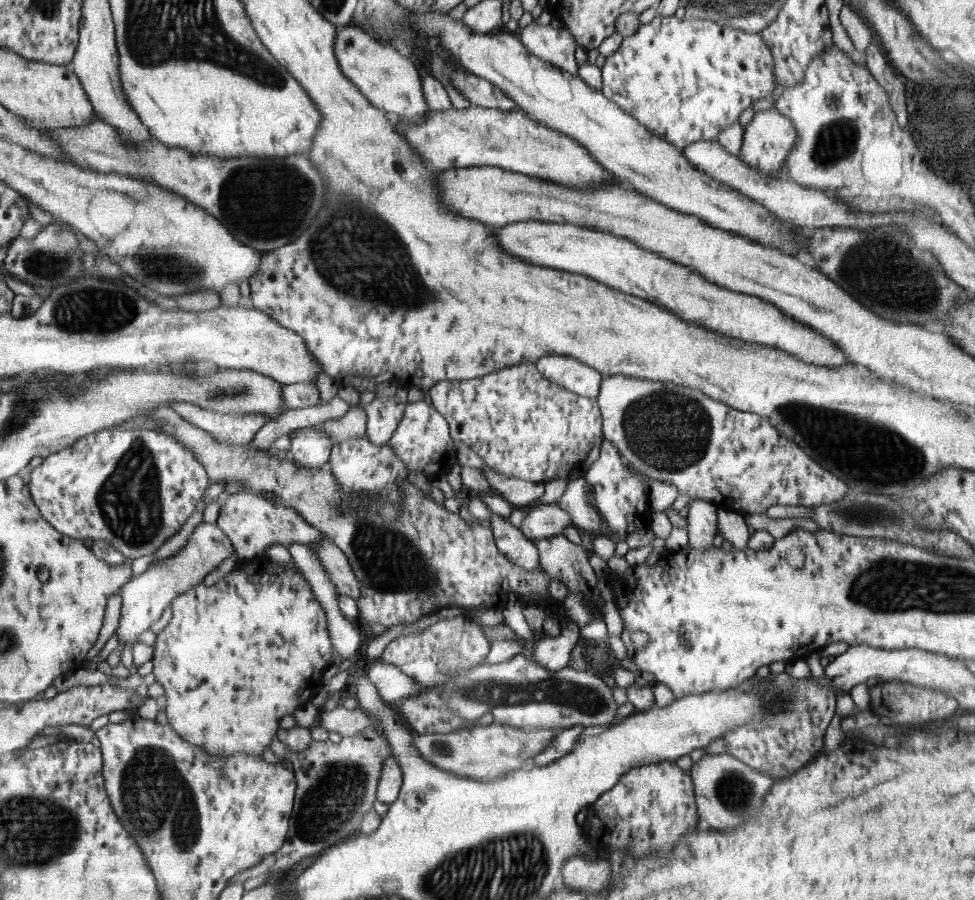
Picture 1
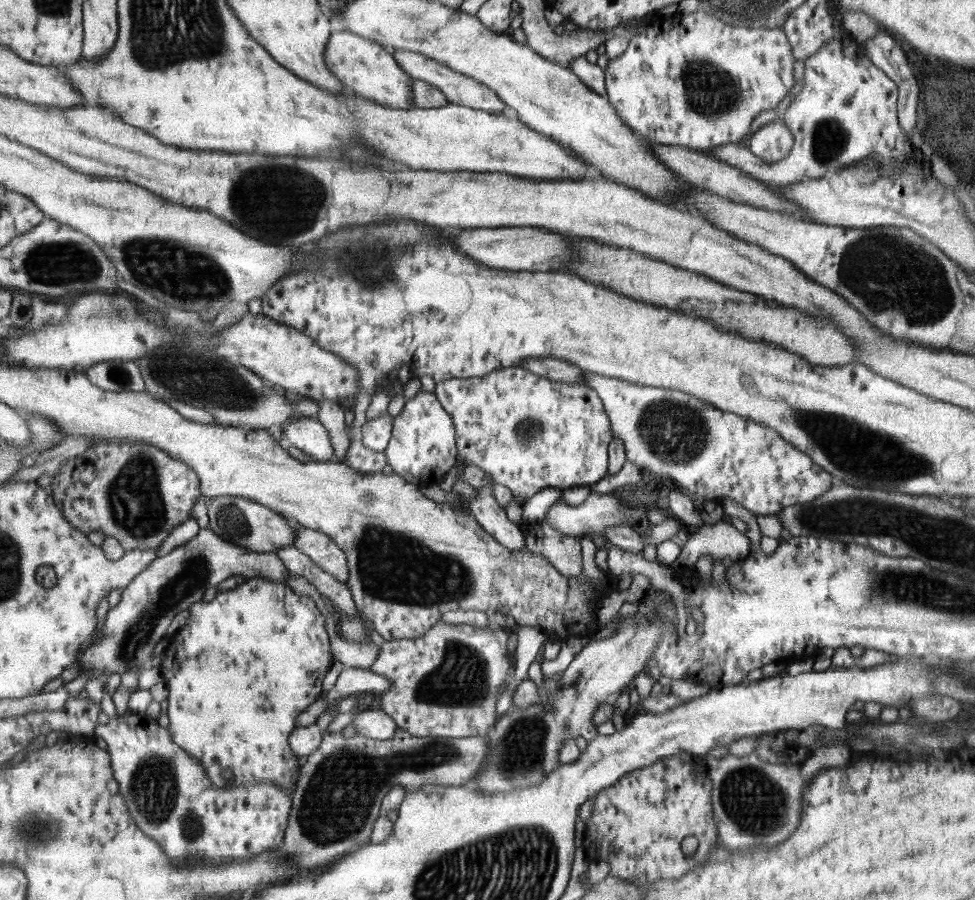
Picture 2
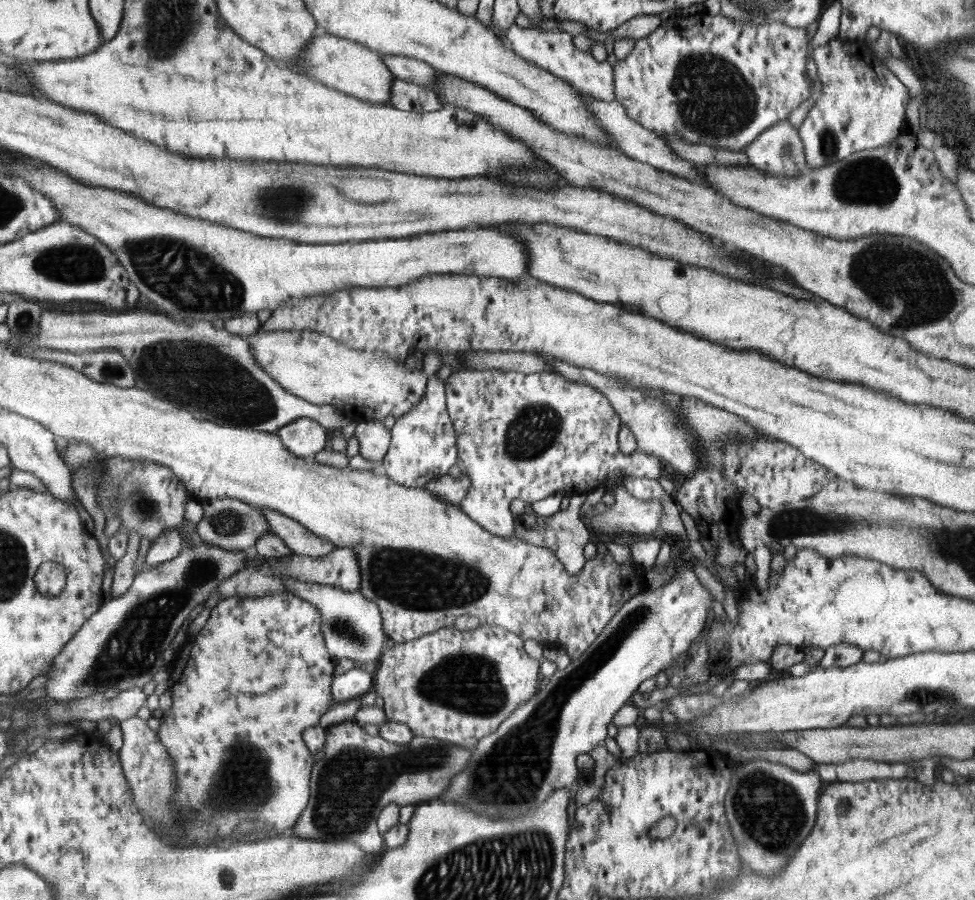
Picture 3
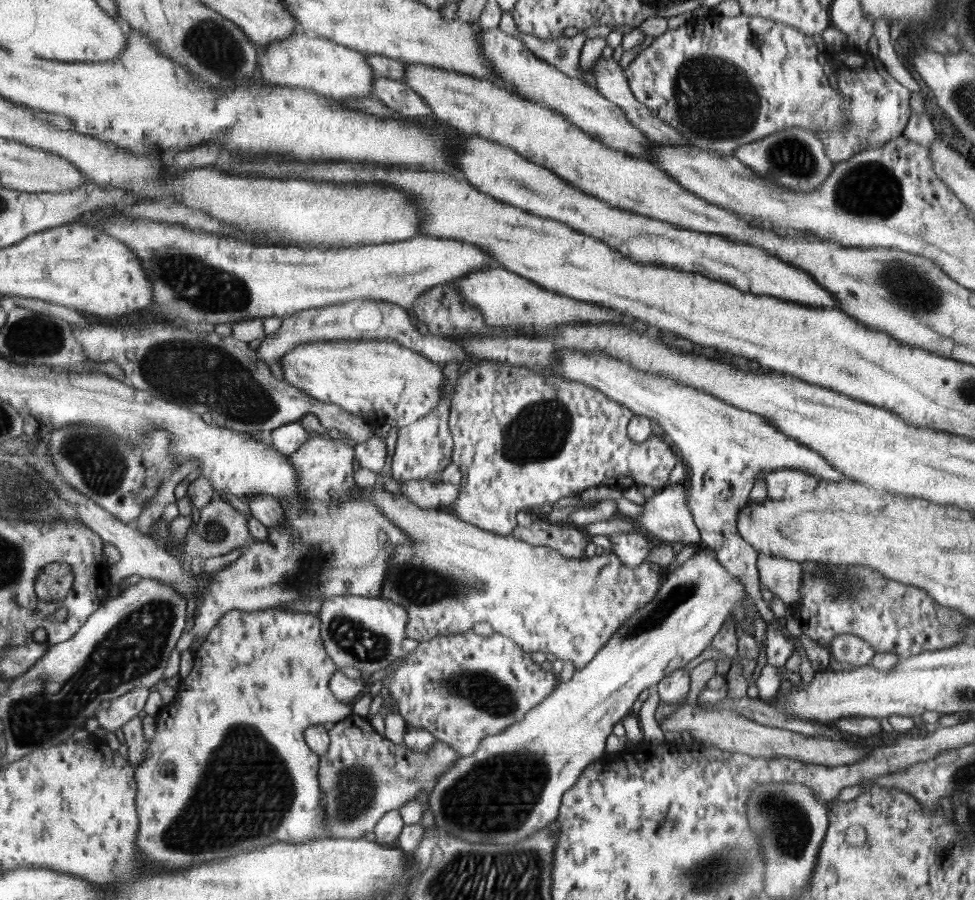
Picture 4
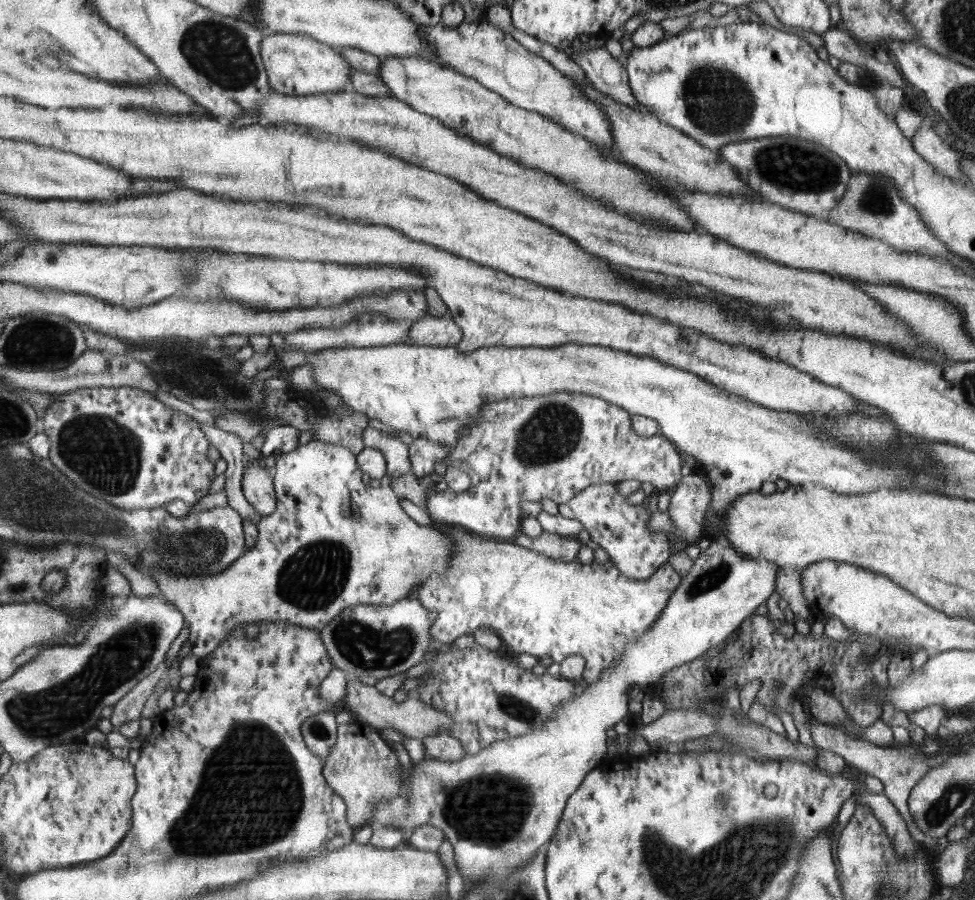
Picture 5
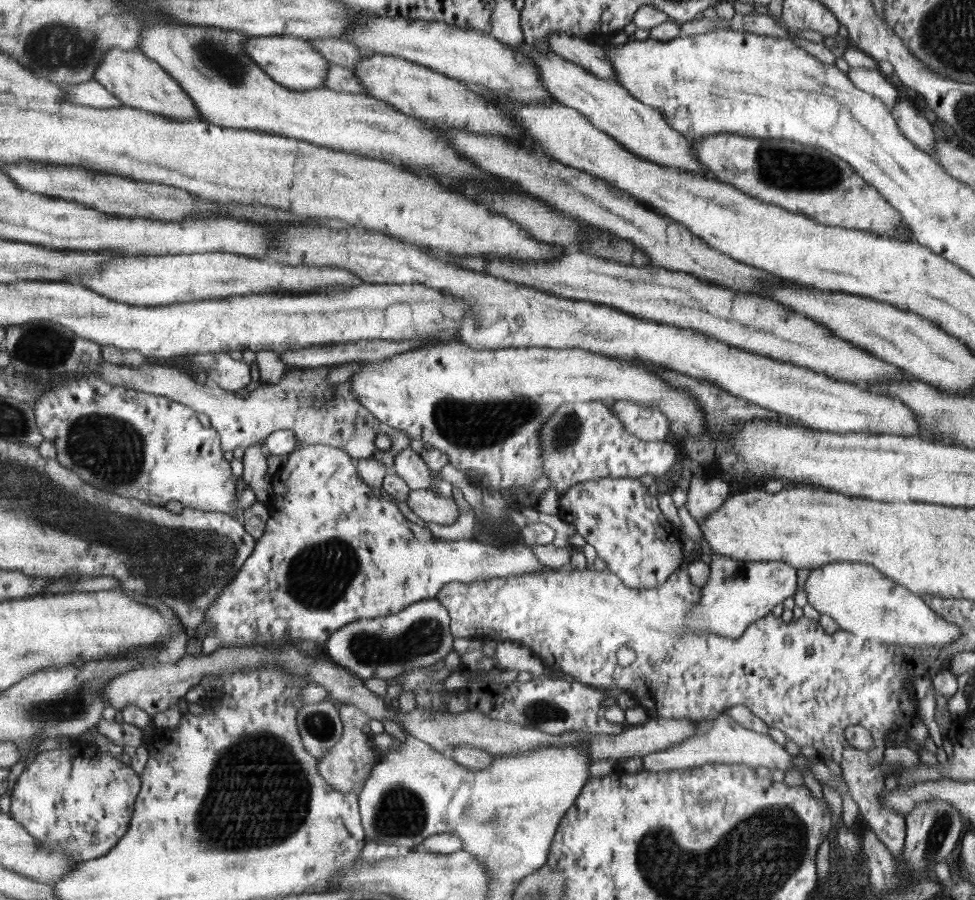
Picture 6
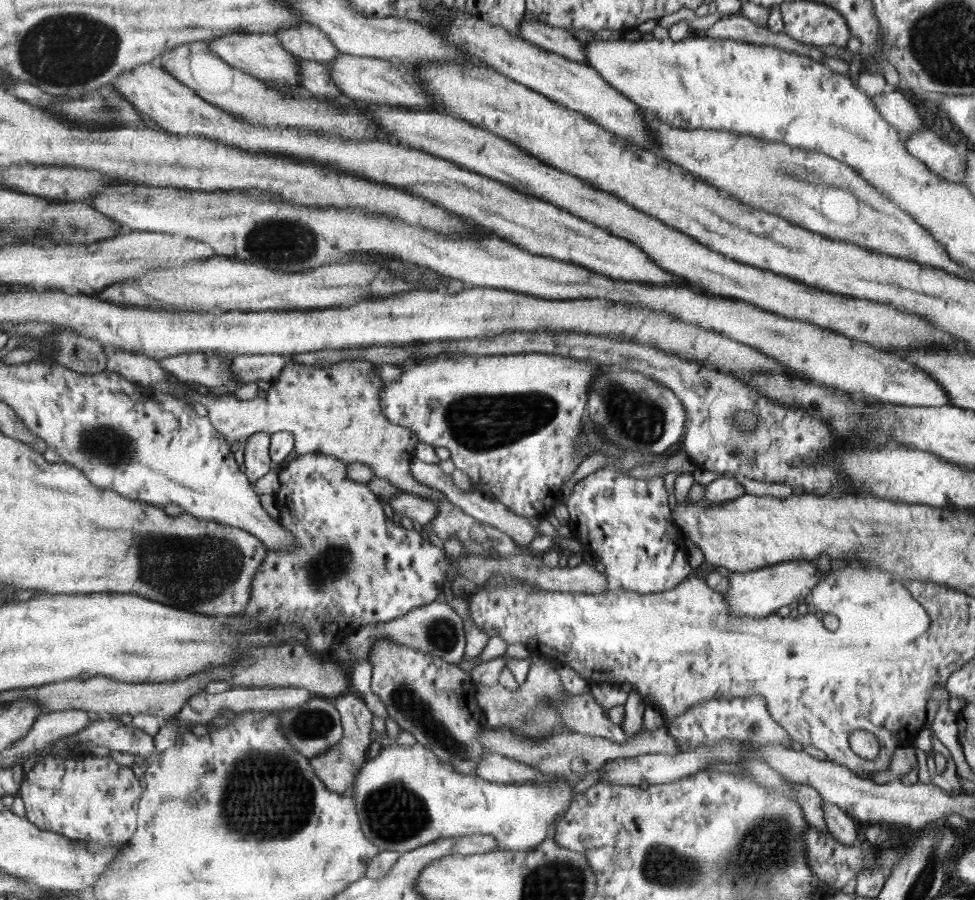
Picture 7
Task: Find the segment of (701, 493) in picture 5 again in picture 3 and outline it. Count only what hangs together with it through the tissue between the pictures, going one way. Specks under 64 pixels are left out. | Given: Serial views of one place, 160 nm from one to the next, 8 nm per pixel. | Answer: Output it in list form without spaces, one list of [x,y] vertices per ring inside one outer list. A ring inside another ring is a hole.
[[[620,486],[615,495],[615,503],[608,511],[582,516],[586,528],[602,537],[607,534],[632,533],[652,535],[660,531],[660,519],[663,515],[663,502],[660,495],[654,498],[632,496],[626,487]]]

